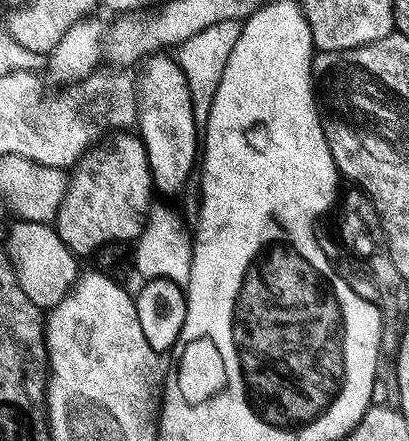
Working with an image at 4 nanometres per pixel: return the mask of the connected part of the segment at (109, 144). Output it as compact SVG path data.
M121 130L113 140L98 143L88 151L87 155L79 161L77 167L70 173L67 182L67 194L63 199L63 206L57 217L57 231L61 242L69 246L69 250L76 257L90 257L92 254L104 248L106 244L112 244L115 240L139 239L143 227L151 214L153 201L151 194L155 187L154 179L151 177L150 162L146 154L146 147L138 135L130 136Z

